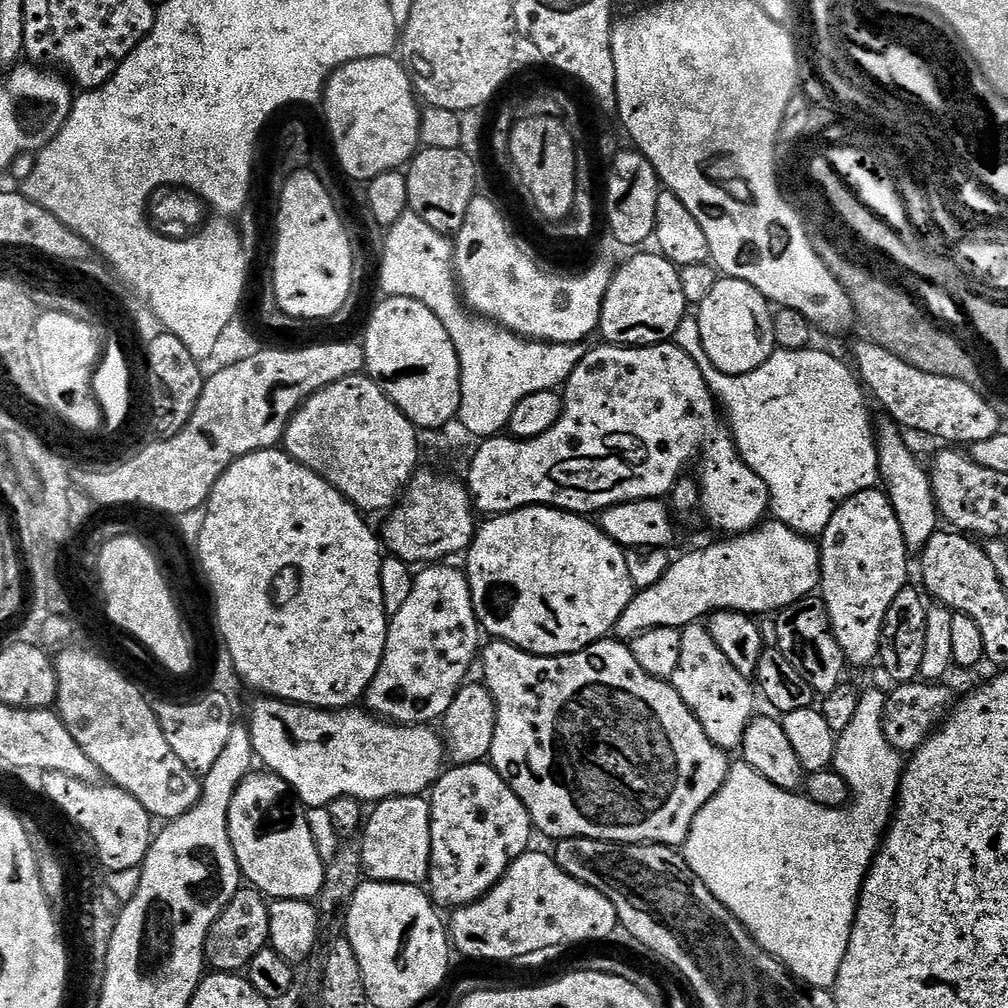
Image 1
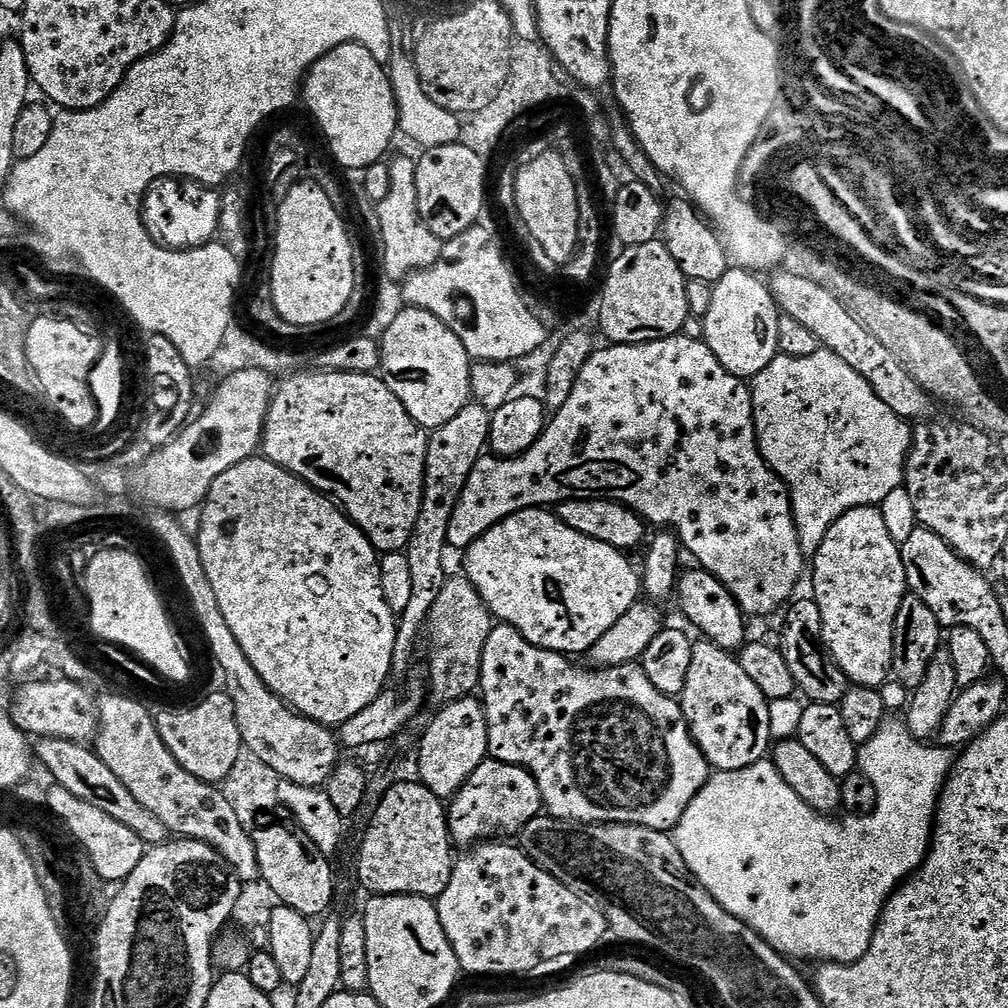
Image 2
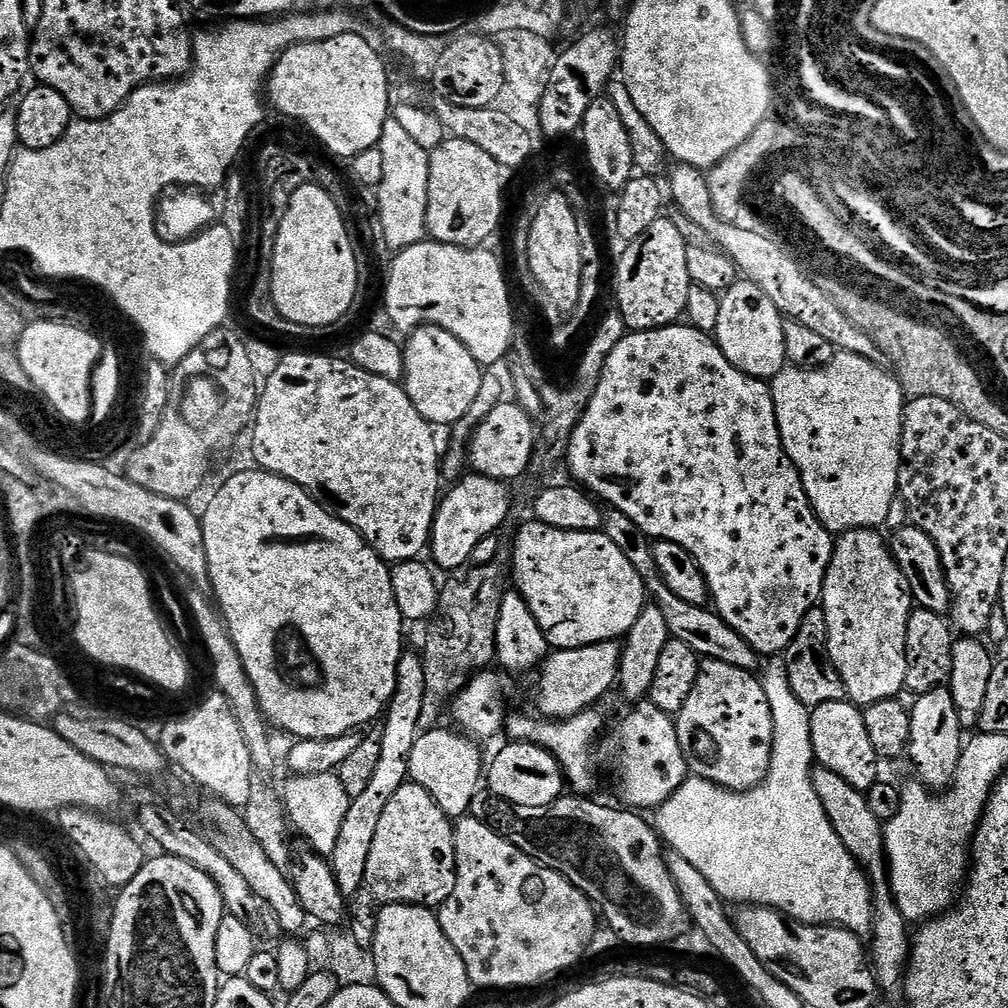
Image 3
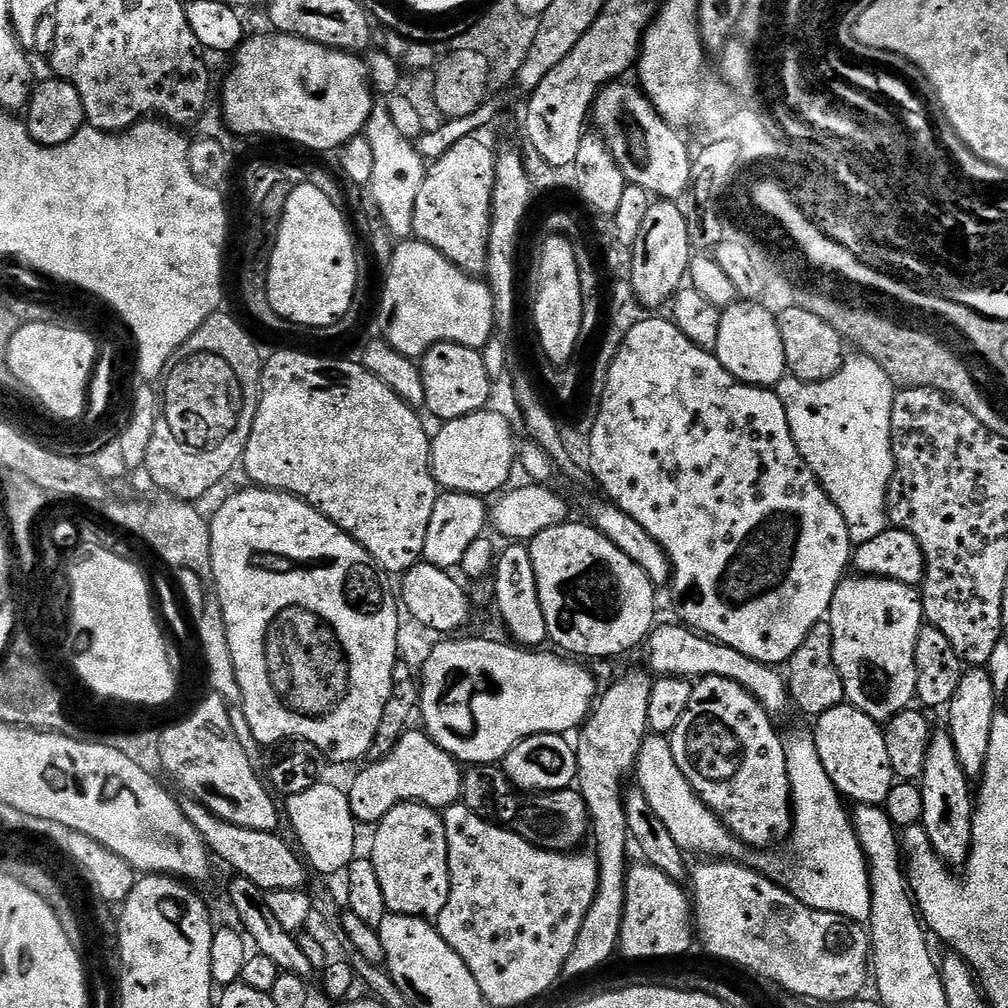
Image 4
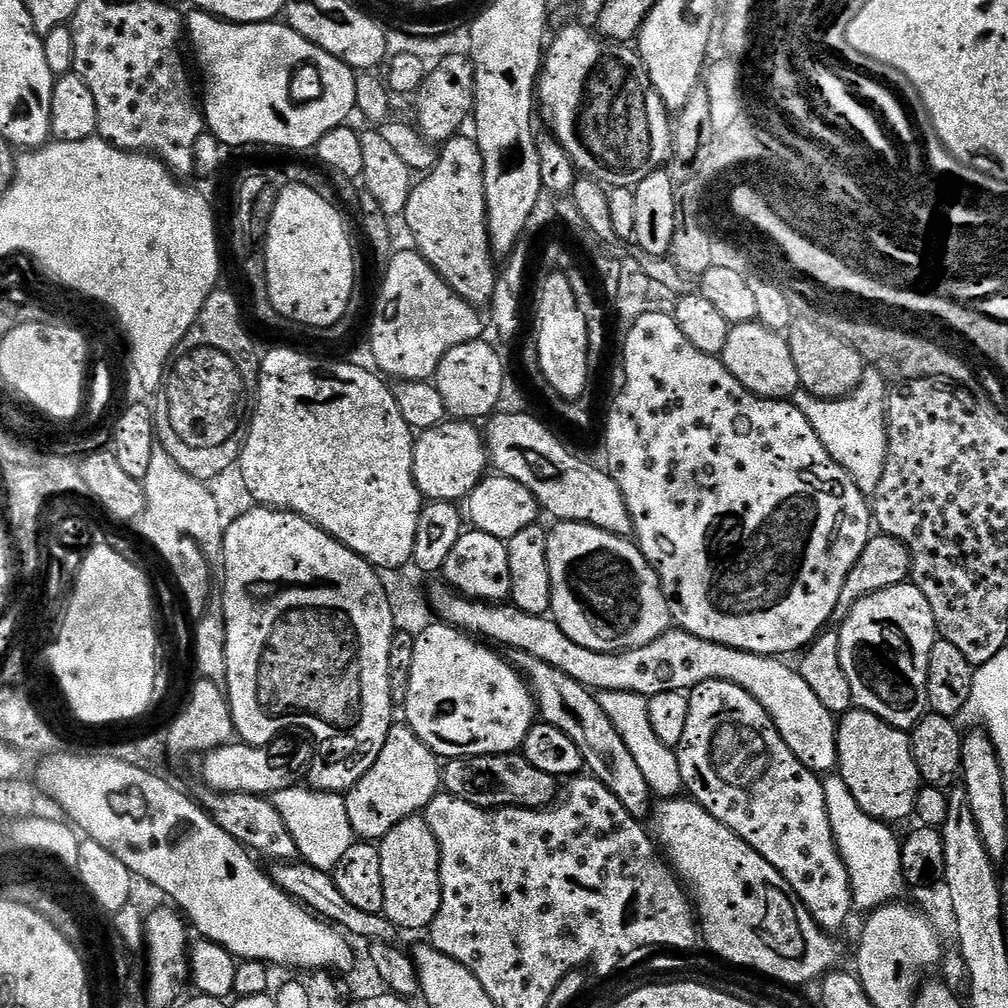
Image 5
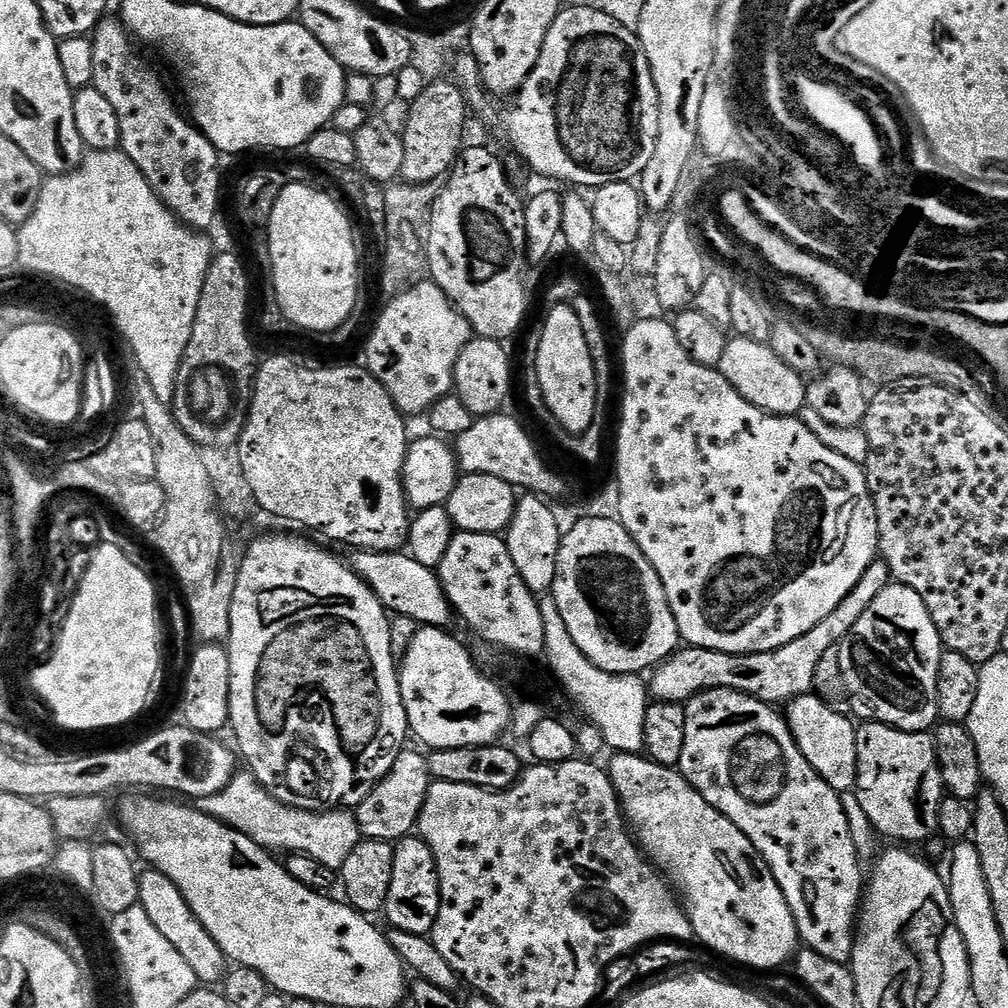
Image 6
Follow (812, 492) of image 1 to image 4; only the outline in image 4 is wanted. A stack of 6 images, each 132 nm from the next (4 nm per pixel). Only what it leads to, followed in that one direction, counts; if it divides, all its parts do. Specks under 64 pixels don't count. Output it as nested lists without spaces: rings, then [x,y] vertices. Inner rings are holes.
[[[848,354],[844,357],[844,365],[830,378],[822,382],[806,382],[788,374],[776,385],[774,391],[786,410],[786,422],[790,424],[790,434],[798,454],[806,462],[806,466],[816,475],[816,480],[824,488],[834,502],[834,506],[842,514],[848,524],[848,534],[853,545],[870,542],[870,538],[878,538],[888,522],[888,487],[894,470],[892,457],[892,411],[897,385],[874,362],[874,358],[863,354]]]

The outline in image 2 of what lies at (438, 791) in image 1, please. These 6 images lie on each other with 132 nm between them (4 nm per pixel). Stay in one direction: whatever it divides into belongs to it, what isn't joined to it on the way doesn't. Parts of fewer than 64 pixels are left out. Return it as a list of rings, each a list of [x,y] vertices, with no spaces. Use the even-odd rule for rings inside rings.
[[[494,759],[484,760],[467,782],[451,797],[446,808],[448,835],[457,845],[475,846],[491,841],[500,831],[519,833],[536,816],[541,815],[542,805],[538,782],[525,768],[503,764]]]

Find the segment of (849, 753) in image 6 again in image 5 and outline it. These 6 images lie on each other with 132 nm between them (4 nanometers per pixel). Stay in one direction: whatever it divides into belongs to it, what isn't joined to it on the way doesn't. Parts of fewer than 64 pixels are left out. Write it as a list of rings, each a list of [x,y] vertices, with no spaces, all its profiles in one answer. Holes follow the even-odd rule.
[[[436,584],[427,593],[427,600],[433,613],[451,628],[459,628],[465,634],[483,638],[501,649],[512,652],[534,654],[554,670],[570,674],[574,682],[601,692],[633,692],[643,696],[666,694],[667,692],[687,693],[702,682],[725,680],[734,686],[742,686],[766,710],[774,722],[782,742],[790,746],[794,758],[802,762],[812,772],[828,774],[836,768],[836,726],[837,717],[822,702],[814,690],[806,683],[806,678],[795,667],[774,656],[759,656],[753,652],[743,652],[706,638],[698,638],[685,632],[683,628],[673,627],[662,633],[654,642],[646,646],[629,648],[626,652],[599,652],[578,646],[557,626],[551,615],[535,616],[518,610],[511,602],[485,602],[461,596],[459,592]]]

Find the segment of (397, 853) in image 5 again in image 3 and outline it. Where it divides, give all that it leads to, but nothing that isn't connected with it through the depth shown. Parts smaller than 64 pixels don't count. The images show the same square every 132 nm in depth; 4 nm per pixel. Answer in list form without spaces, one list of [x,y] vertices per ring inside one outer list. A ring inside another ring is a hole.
[[[406,783],[390,798],[378,831],[374,833],[374,843],[370,846],[370,858],[366,858],[366,878],[364,883],[381,905],[418,904],[439,906],[450,894],[454,894],[456,881],[456,851],[454,850],[453,821],[434,802],[432,795],[422,786]]]

